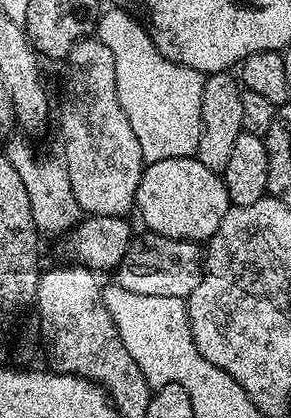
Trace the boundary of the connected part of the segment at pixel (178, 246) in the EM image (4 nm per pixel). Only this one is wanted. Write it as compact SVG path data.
M150 231L144 234L144 237L136 236L129 251L125 251L125 259L121 259L117 270L117 283L137 295L187 298L203 278L204 246L198 241L169 239Z

